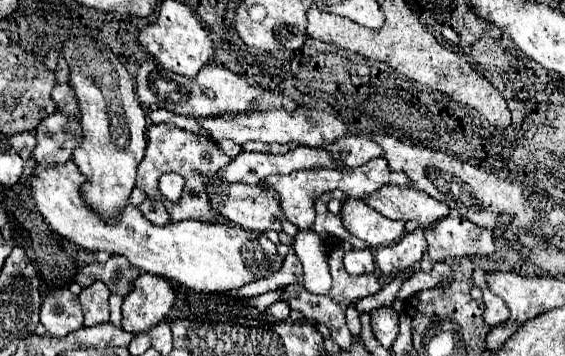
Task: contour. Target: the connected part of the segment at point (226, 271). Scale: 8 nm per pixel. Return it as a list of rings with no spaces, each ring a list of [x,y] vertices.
[[[70,160],[56,168],[40,166],[36,176],[28,180],[28,190],[36,200],[38,212],[52,226],[52,230],[84,250],[122,254],[140,270],[174,280],[202,294],[242,288],[244,284],[264,278],[282,266],[282,258],[276,254],[274,242],[270,242],[264,234],[254,234],[252,230],[242,230],[234,224],[182,220],[166,226],[154,226],[134,204],[122,210],[122,218],[118,218],[118,222],[102,222],[102,218],[98,218],[98,214],[94,214],[94,210],[82,202],[82,182],[86,182],[84,174],[80,174],[78,166]]]

